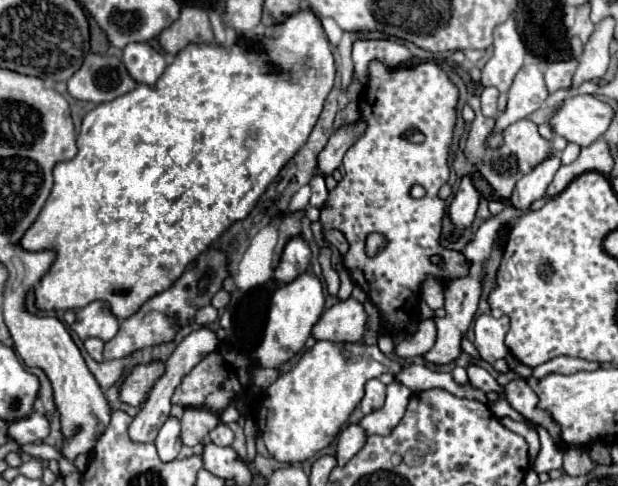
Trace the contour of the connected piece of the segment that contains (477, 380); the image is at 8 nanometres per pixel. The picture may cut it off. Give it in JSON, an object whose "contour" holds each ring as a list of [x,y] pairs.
{"contour":[[[470,363],[470,365],[466,367],[466,371],[468,371],[468,379],[470,379],[470,385],[472,385],[472,387],[478,387],[478,389],[482,389],[482,391],[486,391],[486,393],[496,391],[496,393],[500,393],[500,397],[502,397],[502,387],[496,383],[496,379],[494,379],[482,365]]]}

